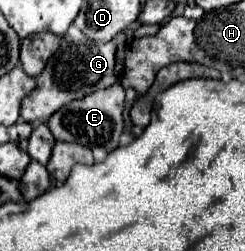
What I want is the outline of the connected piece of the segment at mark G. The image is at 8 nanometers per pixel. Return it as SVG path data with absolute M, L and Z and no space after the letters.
M119 33L109 43L95 43L91 39L85 39L81 43L67 43L61 49L57 49L57 53L53 53L53 57L47 61L43 73L37 77L35 91L23 99L21 117L29 123L49 119L59 107L75 99L81 99L91 91L107 89L119 83L123 71L125 47L127 47L127 37L125 33Z

